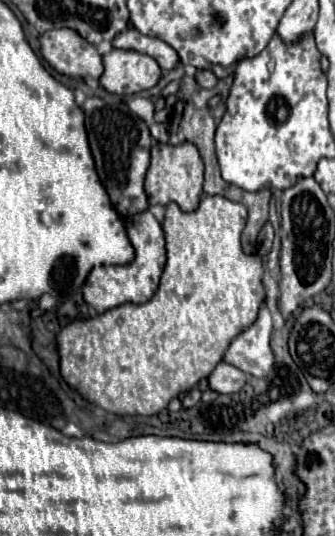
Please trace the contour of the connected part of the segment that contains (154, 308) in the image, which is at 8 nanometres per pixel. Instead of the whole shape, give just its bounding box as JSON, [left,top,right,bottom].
[57,195,265,417]

